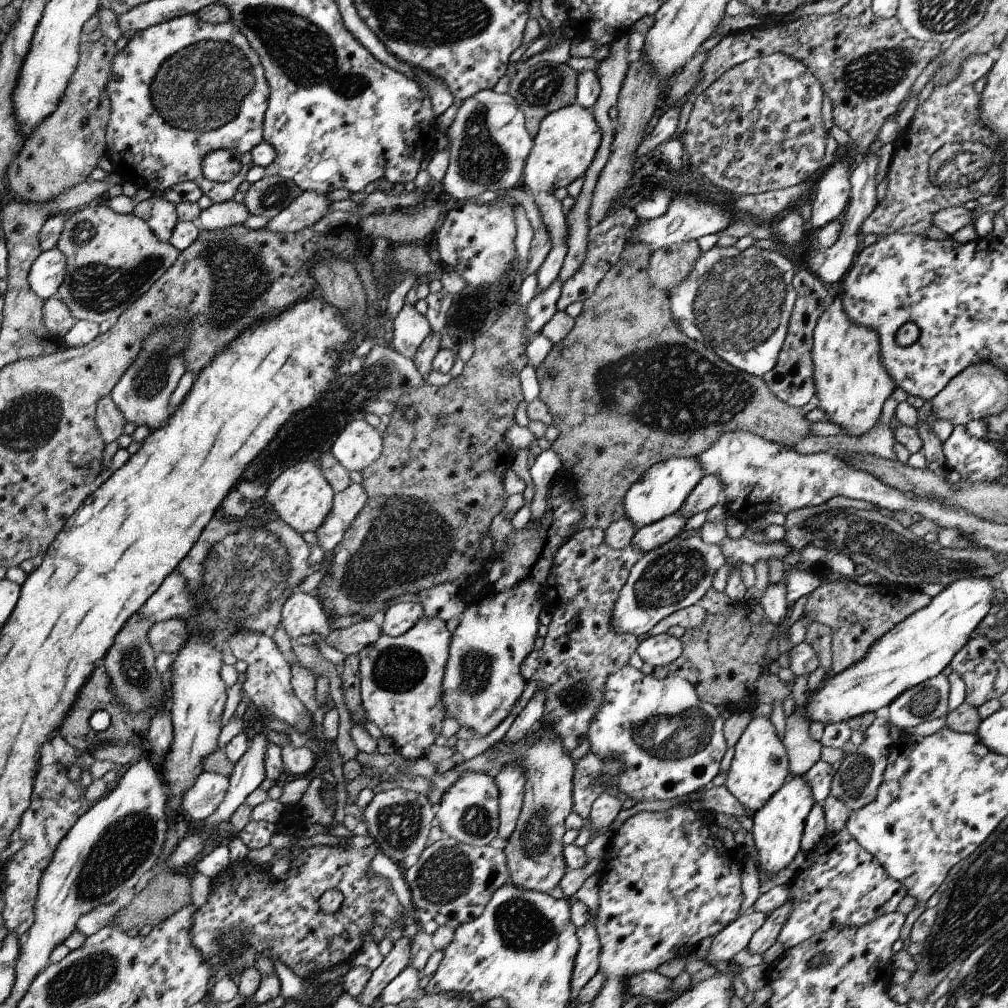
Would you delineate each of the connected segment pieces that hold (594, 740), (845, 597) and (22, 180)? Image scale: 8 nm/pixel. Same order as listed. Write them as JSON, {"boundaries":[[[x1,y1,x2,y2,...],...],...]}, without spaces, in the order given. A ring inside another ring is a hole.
{"boundaries":[[[626,664,608,676,606,698,592,720,587,739,595,755,602,759,620,759,625,764,625,772,617,782,620,792,636,802,670,800,692,794,719,774,720,761,729,748,724,738,724,723,725,719,716,707,701,701,694,686,685,678,676,675,659,679]],[[843,578,823,583,813,590,807,596,803,616,830,626,833,631,831,672,839,673,865,657,866,651,883,634,911,614,928,606,932,599,922,590,912,589,901,584,886,582,877,585,860,585],[848,614,856,614,856,616,848,616],[858,614,866,614,866,616,858,616]],[[102,37,91,43,82,40,81,58,60,104,49,117,41,122,41,125,37,126,37,129,33,130,33,133,26,139,24,148,9,166,9,187,14,197,25,201,45,203,53,201,54,197,60,197,66,189,90,180,88,176,92,174,92,170,96,168,102,156,106,154,107,142,104,142,104,132,113,112,108,84,112,79,112,64,116,56,116,46,108,37]]]}

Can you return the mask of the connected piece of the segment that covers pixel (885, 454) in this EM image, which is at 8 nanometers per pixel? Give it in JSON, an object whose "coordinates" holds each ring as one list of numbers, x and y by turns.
{"coordinates":[[891,396,884,402,882,412,877,424,866,434,859,437,849,437,845,434,814,436,807,435,794,447,798,453,811,454,820,451,847,451,848,453,858,453,859,455,872,455,886,460,897,460,893,446,895,436,889,427,891,418,894,417,898,402]]}

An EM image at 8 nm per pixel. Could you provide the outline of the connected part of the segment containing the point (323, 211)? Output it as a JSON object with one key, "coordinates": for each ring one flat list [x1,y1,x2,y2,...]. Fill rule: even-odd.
{"coordinates":[[304,191,288,208,271,218,266,228,274,232,293,233,312,227,330,213,332,203,326,193]]}

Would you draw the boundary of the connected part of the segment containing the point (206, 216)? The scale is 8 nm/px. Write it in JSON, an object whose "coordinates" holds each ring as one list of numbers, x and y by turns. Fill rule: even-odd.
{"coordinates":[[232,200,213,204,206,210,203,210,196,223,200,229,213,231,225,229,232,225,243,225,251,215,244,203]]}

